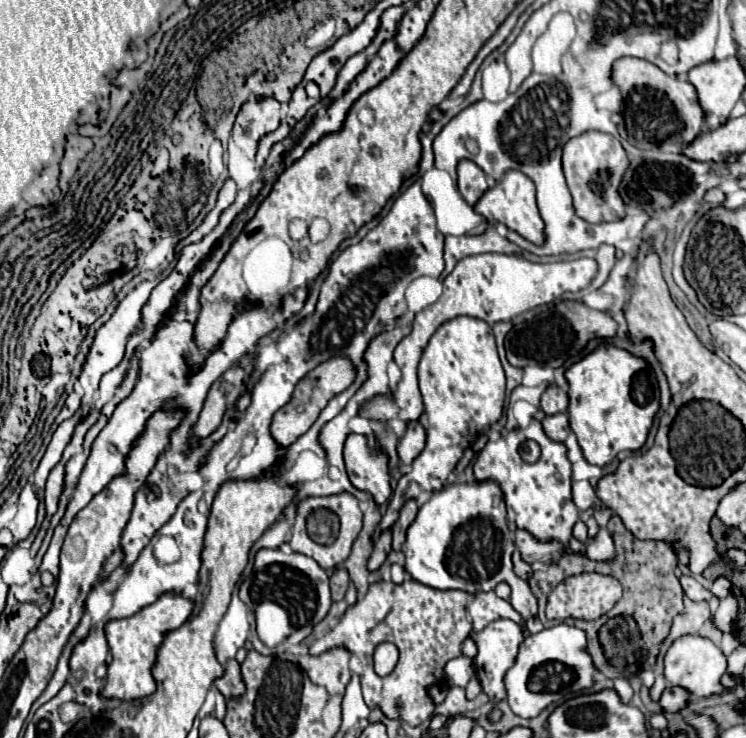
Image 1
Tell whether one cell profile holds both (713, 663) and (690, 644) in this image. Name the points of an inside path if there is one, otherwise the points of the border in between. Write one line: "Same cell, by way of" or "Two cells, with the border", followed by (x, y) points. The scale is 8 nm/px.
Same cell, by way of (699, 657)

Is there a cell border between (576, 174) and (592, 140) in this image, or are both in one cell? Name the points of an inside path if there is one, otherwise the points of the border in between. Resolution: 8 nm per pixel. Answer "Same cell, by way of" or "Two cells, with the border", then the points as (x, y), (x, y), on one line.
Same cell, by way of (582, 157)

